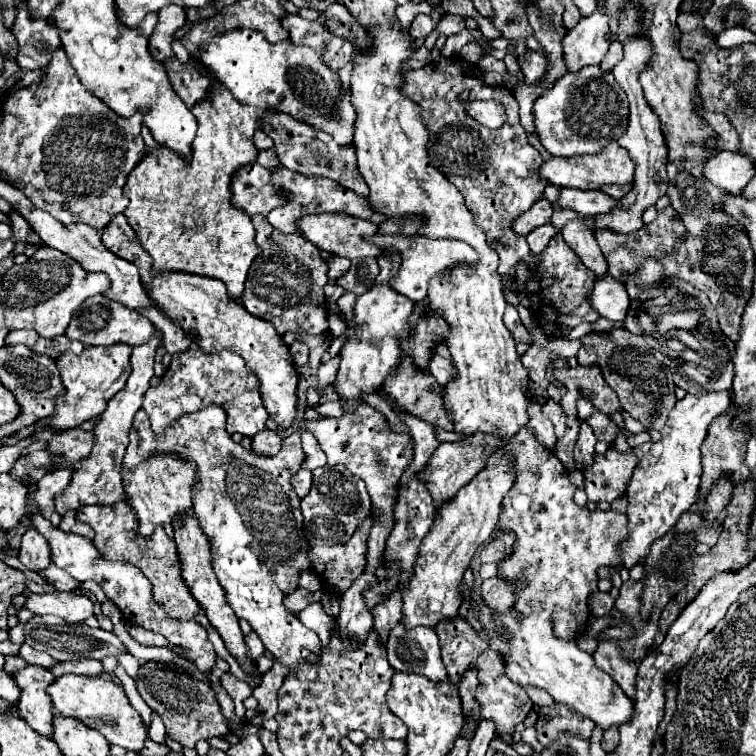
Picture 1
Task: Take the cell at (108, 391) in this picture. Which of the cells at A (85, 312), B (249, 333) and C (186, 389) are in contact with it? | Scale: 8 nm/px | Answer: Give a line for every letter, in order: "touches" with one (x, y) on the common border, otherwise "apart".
A: touches (109, 345)
B: apart
C: apart

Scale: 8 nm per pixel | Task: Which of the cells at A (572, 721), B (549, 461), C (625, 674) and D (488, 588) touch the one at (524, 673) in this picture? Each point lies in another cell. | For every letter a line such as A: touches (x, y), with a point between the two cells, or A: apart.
A: touches (582, 714)
B: touches (552, 621)
C: touches (612, 678)
D: touches (495, 610)

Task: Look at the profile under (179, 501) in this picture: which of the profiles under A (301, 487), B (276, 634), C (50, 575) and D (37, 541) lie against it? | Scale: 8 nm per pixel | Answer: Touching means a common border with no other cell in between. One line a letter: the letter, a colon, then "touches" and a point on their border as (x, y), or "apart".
A: apart
B: touches (176, 454)
C: apart
D: apart

